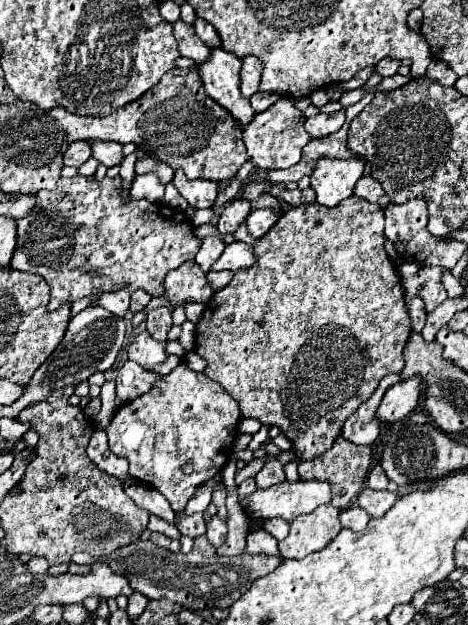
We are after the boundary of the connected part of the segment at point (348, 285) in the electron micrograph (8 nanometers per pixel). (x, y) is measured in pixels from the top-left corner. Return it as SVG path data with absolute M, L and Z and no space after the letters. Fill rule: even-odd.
M357 196L345 198L345 202L341 202L335 208L327 208L317 202L307 204L307 206L299 206L299 208L291 208L291 210L283 212L281 218L275 222L275 226L263 238L257 238L257 242L253 244L257 264L253 264L245 270L237 270L233 280L225 288L217 290L213 294L213 298L205 304L205 312L203 312L201 320L197 322L197 332L195 332L195 346L197 348L195 348L195 352L207 360L207 368L203 370L203 374L209 376L211 380L219 382L223 386L223 390L237 400L243 418L255 418L261 424L279 426L283 430L283 434L293 440L293 450L303 460L317 458L317 454L323 454L325 450L329 450L331 444L335 442L335 438L341 434L345 420L375 392L379 380L385 374L401 372L401 368L405 366L403 348L405 348L405 342L411 334L411 318L407 314L401 278L397 274L395 264L389 260L389 256L385 252L383 240L385 240L383 208L379 208L377 204L365 202Z

